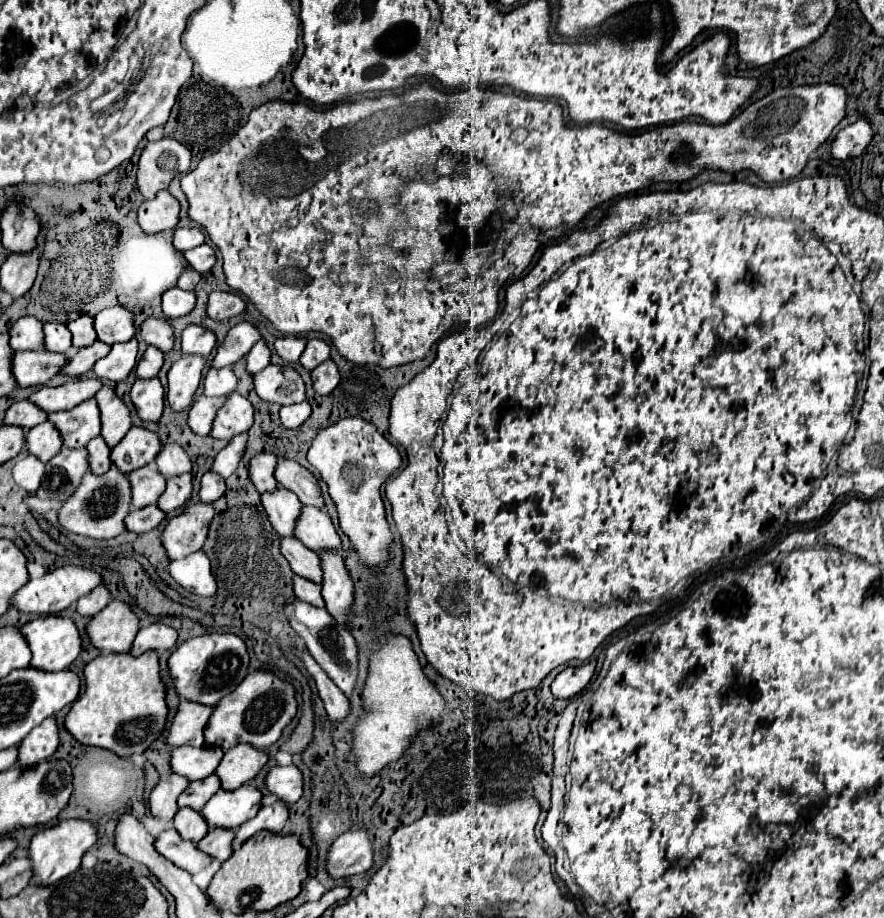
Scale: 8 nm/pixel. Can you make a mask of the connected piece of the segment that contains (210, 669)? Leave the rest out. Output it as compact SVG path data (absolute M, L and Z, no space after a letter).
M205 634L191 638L175 648L167 660L167 674L173 678L173 688L181 700L217 706L217 702L231 694L247 676L249 654L245 642L235 634Z

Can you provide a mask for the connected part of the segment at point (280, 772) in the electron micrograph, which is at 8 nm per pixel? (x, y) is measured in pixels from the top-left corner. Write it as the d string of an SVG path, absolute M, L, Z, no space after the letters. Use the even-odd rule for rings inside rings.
M293 764L271 768L269 774L265 776L265 786L271 794L275 794L287 806L295 804L303 794L301 772Z

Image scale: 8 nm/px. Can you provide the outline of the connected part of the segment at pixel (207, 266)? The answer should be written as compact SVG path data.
M201 244L201 246L197 246L197 248L189 250L189 252L183 252L183 256L189 262L189 266L193 270L201 272L201 274L209 272L213 268L213 264L215 264L215 250L211 246L207 246L207 244Z

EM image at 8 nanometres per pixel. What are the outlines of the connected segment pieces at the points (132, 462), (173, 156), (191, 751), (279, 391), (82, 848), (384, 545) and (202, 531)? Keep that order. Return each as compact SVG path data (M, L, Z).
M131 428L125 438L111 450L111 462L119 472L129 474L131 470L143 468L159 454L161 442L155 432L145 428Z
M165 138L159 142L147 144L145 150L141 152L139 164L137 164L137 190L143 194L143 198L153 198L153 194L157 194L157 190L167 188L169 182L177 174L187 172L189 166L191 166L191 152L181 142L177 142L173 138Z
M179 746L171 750L171 770L189 782L201 780L213 774L217 768L217 762L221 760L223 750L213 750L211 746L191 748L191 746Z
M267 366L253 376L253 384L257 396L265 402L277 402L285 406L305 400L305 384L293 368Z
M61 820L53 828L39 830L29 844L29 858L33 862L33 880L39 886L51 886L59 882L61 878L73 874L79 864L83 854L97 842L97 830L91 822L87 820Z
M343 418L313 438L307 460L327 482L327 492L337 508L339 528L349 538L351 548L359 554L359 562L367 568L383 570L391 560L393 534L385 520L379 492L381 484L401 466L399 450L385 440L371 422L361 418Z
M201 502L187 506L181 514L169 518L161 532L161 544L165 548L167 558L177 560L201 550L211 520L213 506Z

